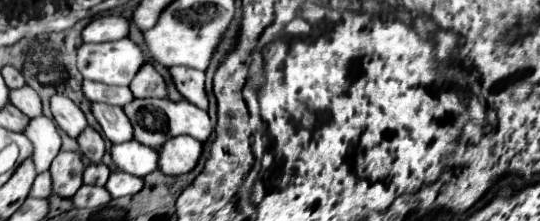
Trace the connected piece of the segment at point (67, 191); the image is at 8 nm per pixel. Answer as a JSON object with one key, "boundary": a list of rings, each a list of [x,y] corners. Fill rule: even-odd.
{"boundary":[[[60,151],[50,165],[54,193],[60,197],[72,197],[82,187],[84,163],[78,151]]]}

